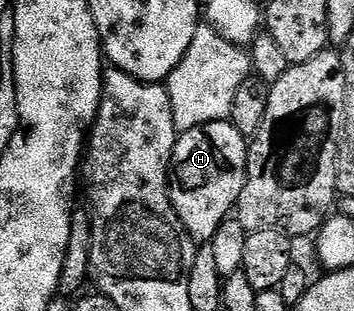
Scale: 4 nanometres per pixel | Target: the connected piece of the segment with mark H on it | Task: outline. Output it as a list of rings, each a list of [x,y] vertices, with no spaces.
[[[229,120],[184,131],[178,137],[169,167],[169,195],[183,228],[194,242],[212,243],[219,224],[234,213],[243,192],[248,155],[246,135],[240,134]]]

